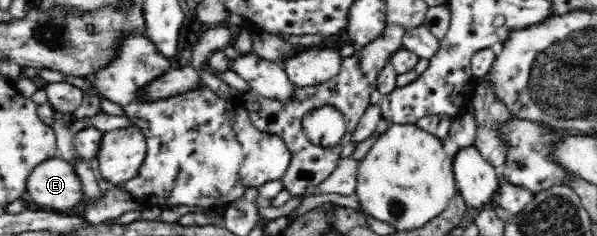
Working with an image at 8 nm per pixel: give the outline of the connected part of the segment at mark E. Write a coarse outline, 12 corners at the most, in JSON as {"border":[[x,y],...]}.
{"border":[[45,159],[26,177],[25,198],[63,212],[84,200],[72,166]]}

